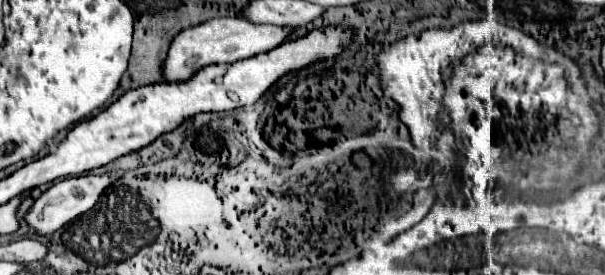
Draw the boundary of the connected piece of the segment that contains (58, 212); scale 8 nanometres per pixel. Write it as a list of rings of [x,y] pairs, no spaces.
[[[110,172],[110,174],[82,174],[82,176],[70,176],[64,178],[60,182],[56,182],[50,190],[46,190],[36,204],[32,206],[32,210],[26,214],[26,222],[38,232],[38,234],[50,234],[58,228],[62,228],[64,224],[72,222],[74,218],[78,218],[80,214],[88,212],[90,208],[96,206],[96,202],[100,200],[100,194],[104,190],[108,190],[116,180],[120,180],[124,176],[124,172]]]

